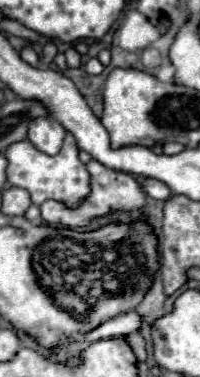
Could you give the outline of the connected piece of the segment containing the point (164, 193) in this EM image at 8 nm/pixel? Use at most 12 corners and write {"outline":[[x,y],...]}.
{"outline":[[159,179],[143,181],[143,191],[151,199],[167,201],[171,189]]}

